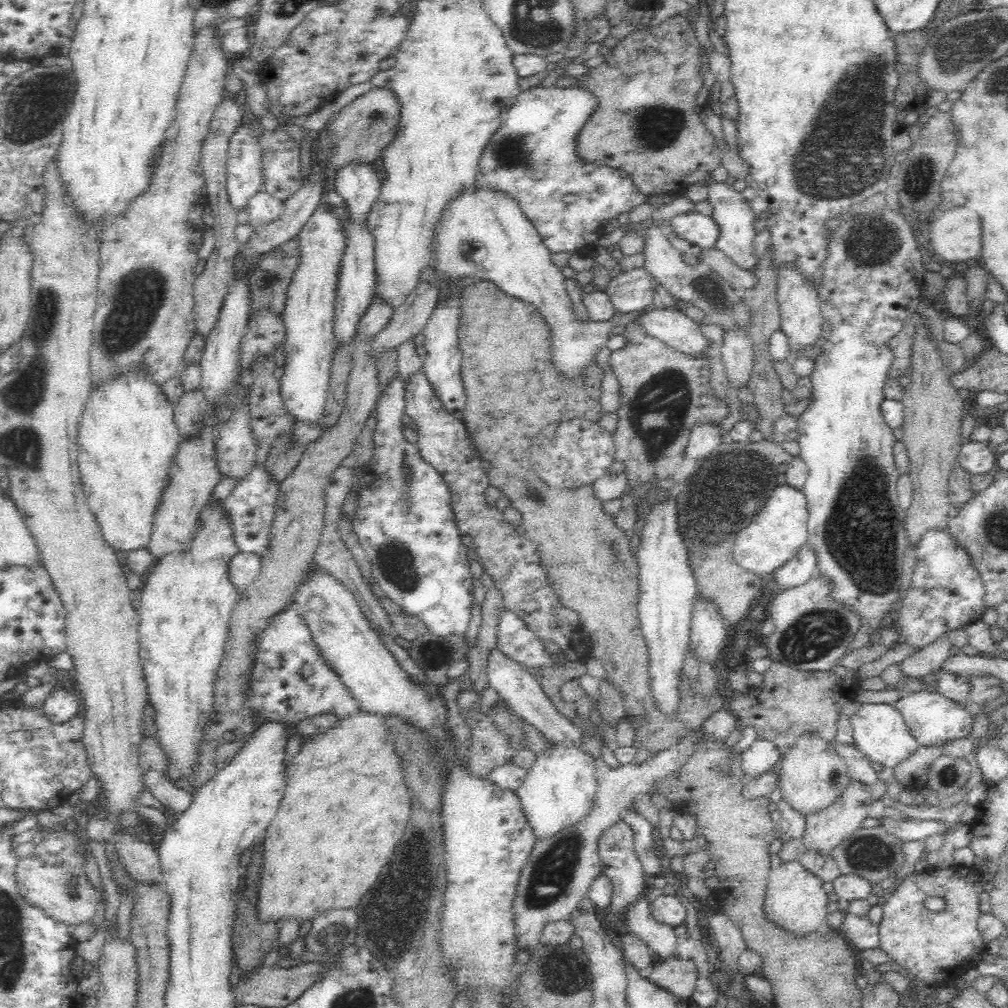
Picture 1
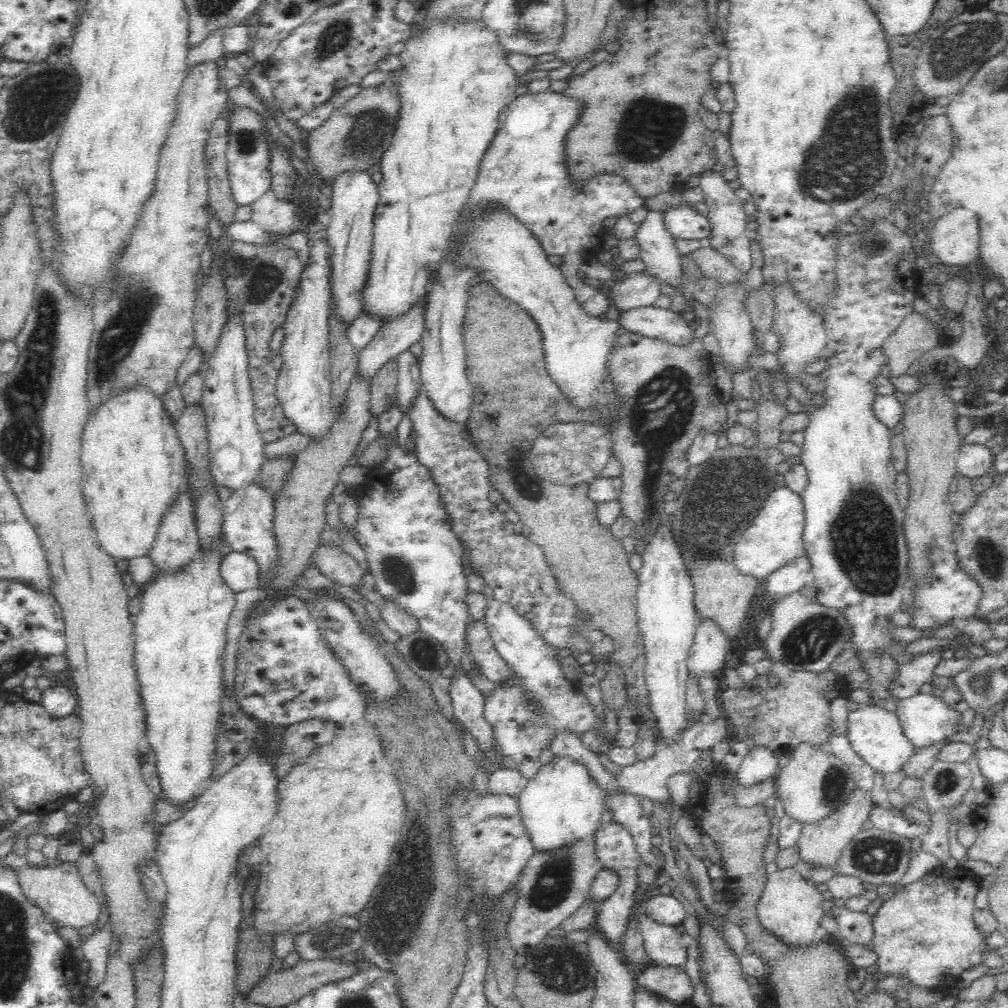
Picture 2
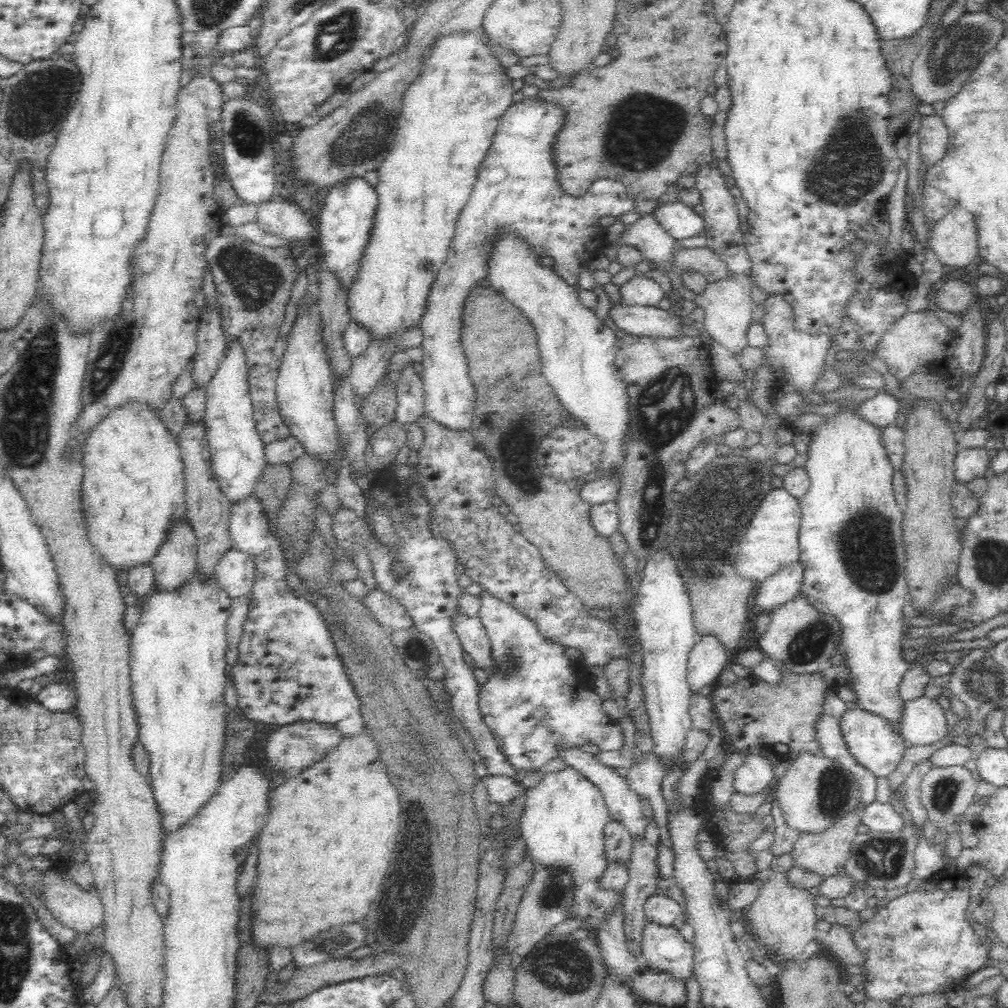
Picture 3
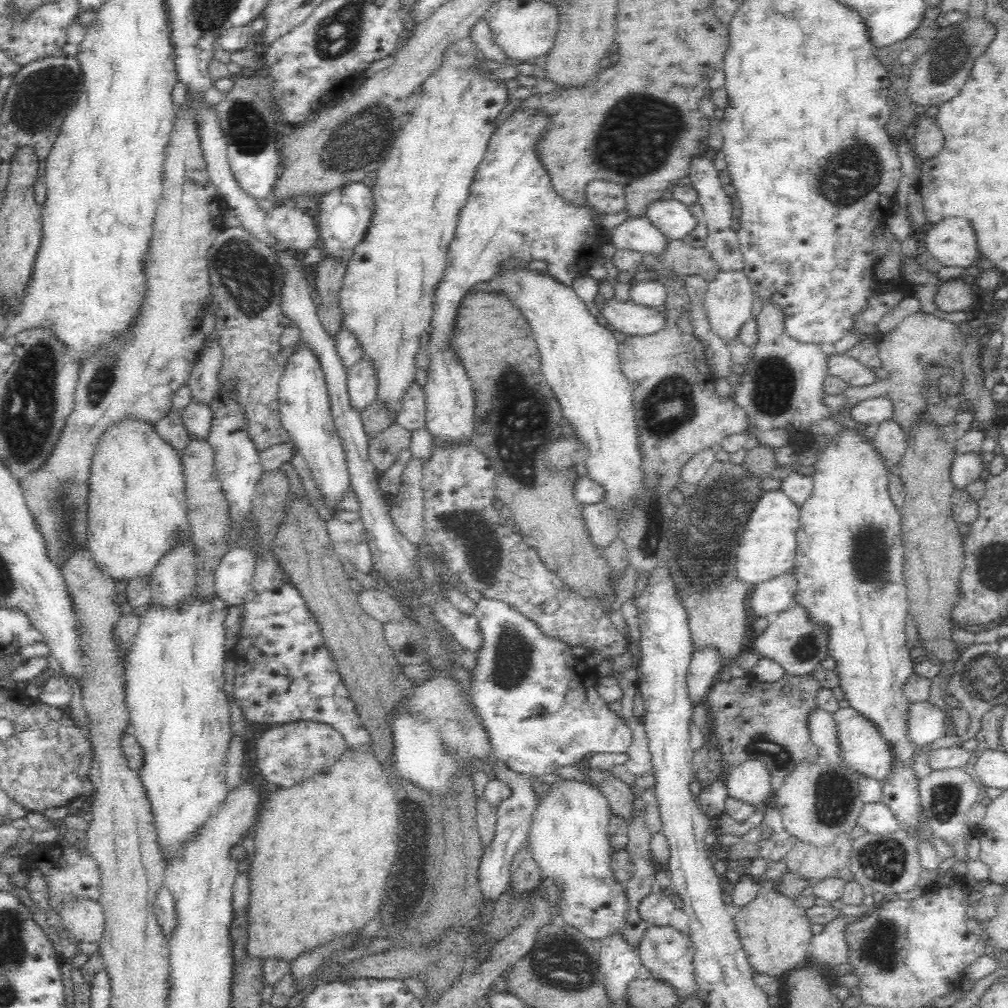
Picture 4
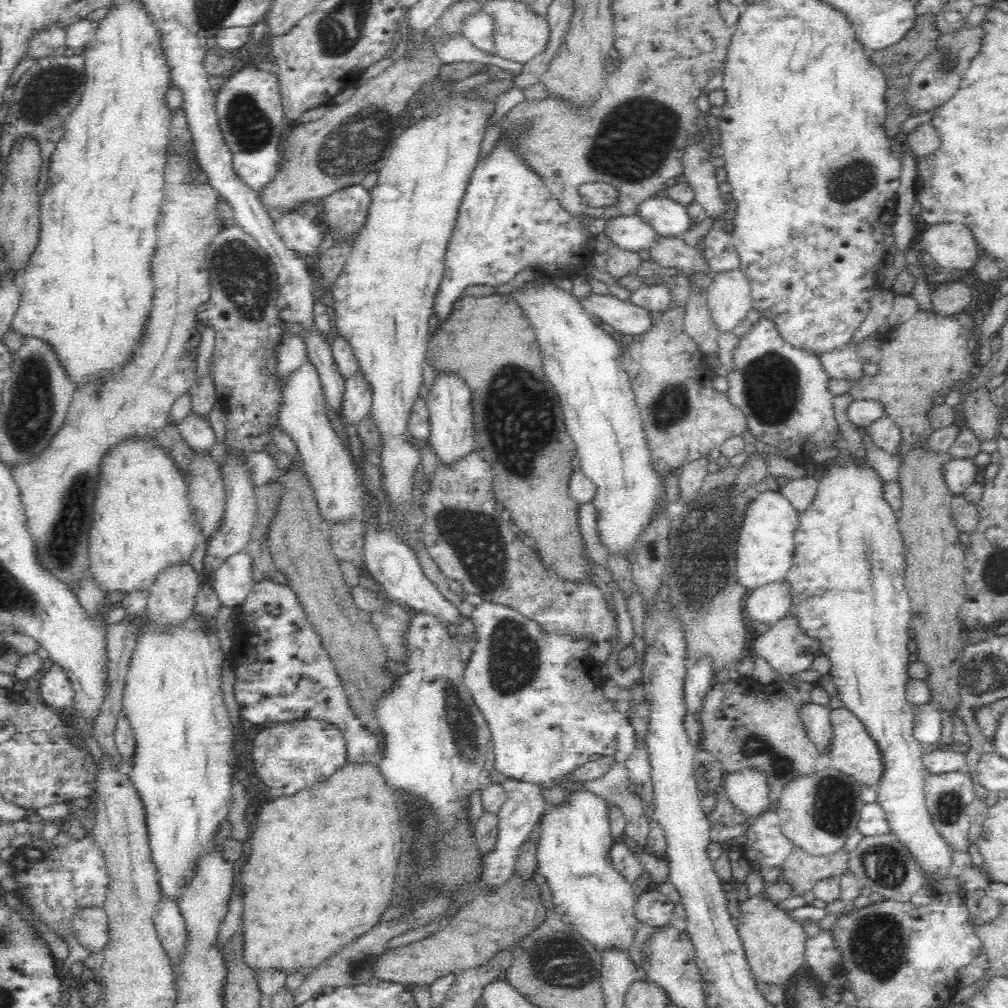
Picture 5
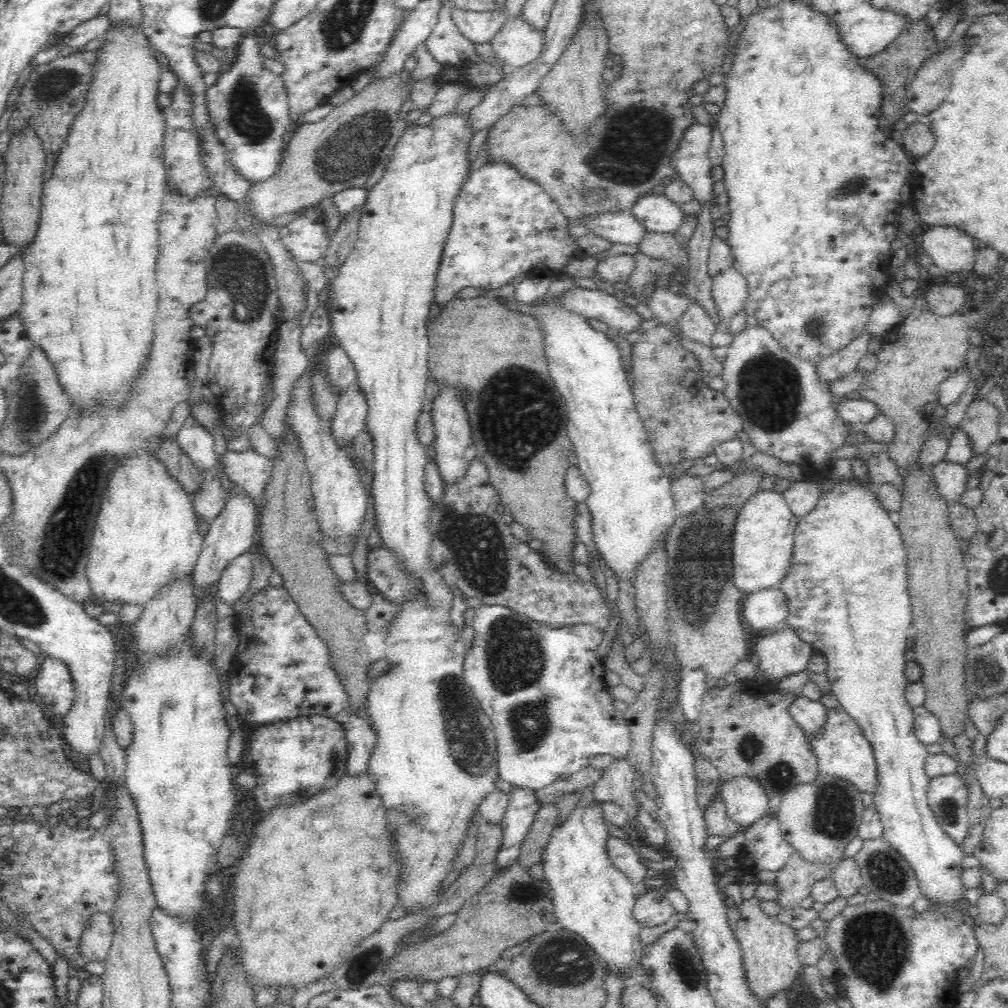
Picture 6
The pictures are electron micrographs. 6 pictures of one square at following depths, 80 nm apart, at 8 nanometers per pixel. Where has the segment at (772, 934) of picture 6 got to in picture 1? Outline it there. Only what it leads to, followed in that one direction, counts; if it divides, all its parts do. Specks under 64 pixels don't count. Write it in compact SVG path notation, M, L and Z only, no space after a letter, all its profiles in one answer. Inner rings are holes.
M799 859L781 863L776 870L770 870L764 904L766 917L792 933L816 931L822 922L826 922L828 914L828 896L822 885L822 878L807 870Z

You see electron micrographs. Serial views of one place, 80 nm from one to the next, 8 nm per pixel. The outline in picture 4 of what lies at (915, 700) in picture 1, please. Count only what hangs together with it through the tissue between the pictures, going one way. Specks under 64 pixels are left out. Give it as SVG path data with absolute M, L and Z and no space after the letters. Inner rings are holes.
M926 699L907 706L906 738L917 748L945 736L944 713Z

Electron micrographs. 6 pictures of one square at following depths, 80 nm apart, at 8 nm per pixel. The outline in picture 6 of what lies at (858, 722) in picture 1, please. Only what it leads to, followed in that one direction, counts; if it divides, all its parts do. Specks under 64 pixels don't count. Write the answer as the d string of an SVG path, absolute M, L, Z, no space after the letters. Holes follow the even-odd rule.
M839 704L837 707L831 708L828 711L828 720L826 720L826 724L824 724L824 732L822 732L816 740L808 739L808 741L812 743L812 749L814 749L814 753L818 755L819 772L846 779L846 781L854 783L862 792L873 792L876 788L878 765L876 765L876 757L874 757L872 743L866 739L860 725L856 722L856 719L852 718L852 716L844 710L842 705Z

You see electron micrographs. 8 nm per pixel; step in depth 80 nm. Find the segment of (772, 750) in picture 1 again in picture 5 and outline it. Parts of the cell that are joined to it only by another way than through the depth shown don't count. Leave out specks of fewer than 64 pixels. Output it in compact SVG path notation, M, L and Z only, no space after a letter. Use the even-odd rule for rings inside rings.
M748 765L724 774L721 788L726 791L726 797L732 801L734 807L746 811L749 821L772 805L766 773L756 766Z

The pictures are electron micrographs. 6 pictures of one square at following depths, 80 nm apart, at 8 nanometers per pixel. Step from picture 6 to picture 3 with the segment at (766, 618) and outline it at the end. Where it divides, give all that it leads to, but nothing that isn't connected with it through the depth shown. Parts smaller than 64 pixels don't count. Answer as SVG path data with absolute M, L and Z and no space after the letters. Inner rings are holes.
M802 561L790 563L788 566L782 567L779 571L766 577L760 584L759 592L756 594L756 605L760 608L760 612L769 614L770 620L772 620L771 612L780 603L790 600L800 593L802 588L802 582L804 582L804 565Z

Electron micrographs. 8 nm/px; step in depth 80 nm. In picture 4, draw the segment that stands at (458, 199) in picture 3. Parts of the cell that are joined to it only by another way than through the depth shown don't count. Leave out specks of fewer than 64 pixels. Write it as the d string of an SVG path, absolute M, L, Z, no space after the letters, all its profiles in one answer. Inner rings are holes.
M469 37L450 41L443 48L439 60L441 60L441 63L437 66L437 69L432 71L421 82L421 85L414 94L410 96L409 110L405 113L405 122L400 126L396 139L391 144L390 153L382 160L382 166L378 167L376 183L371 187L376 206L374 206L370 228L368 228L364 240L354 248L356 252L354 252L352 260L346 266L344 280L342 280L342 290L340 290L340 303L342 303L342 313L344 313L344 327L350 327L354 331L364 346L365 354L372 357L375 364L377 364L379 371L377 397L379 400L383 400L389 408L393 408L395 412L400 410L400 400L404 396L405 388L412 380L416 379L415 355L422 346L418 343L418 338L425 334L427 322L431 317L431 302L433 301L434 289L438 284L439 278L442 276L443 270L446 268L447 252L456 232L461 208L466 204L466 200L468 200L470 186L474 182L477 168L480 166L484 154L486 154L493 136L492 134L498 128L498 116L504 110L504 106L508 104L511 91L506 86L506 79L492 78L492 68L486 68L486 64L484 64L486 62L484 52L482 52L478 43L474 43Z

